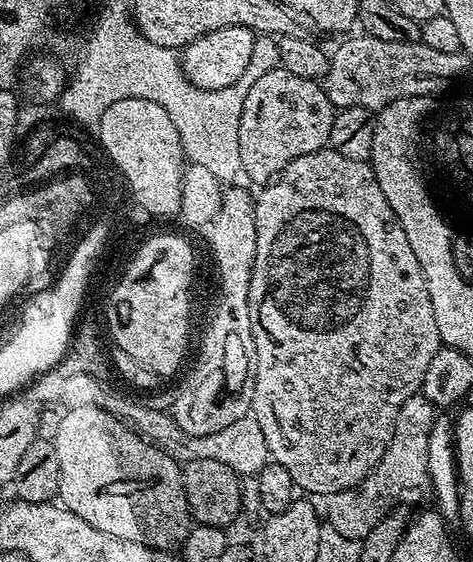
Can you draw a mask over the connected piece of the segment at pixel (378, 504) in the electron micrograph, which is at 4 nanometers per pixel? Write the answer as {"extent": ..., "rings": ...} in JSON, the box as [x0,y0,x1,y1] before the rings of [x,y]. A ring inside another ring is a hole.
{"extent":[326,393,436,540],"rings":[[[421,393],[408,397],[404,405],[400,405],[400,413],[396,413],[396,425],[392,433],[392,441],[384,453],[384,457],[375,465],[363,483],[352,491],[341,491],[329,496],[326,515],[329,526],[344,537],[363,540],[382,518],[393,512],[398,502],[409,491],[417,487],[426,487],[430,470],[428,469],[428,437],[432,433],[432,425],[436,418],[436,408]]]}

